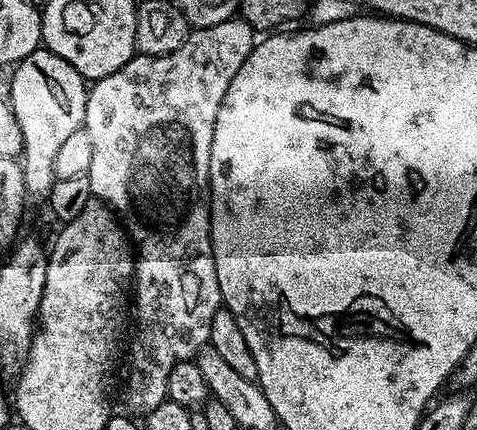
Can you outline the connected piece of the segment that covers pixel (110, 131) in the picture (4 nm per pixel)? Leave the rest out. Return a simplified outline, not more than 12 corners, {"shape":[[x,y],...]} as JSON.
{"shape":[[242,18],[91,84],[99,202],[134,244],[124,399],[222,310],[210,145]]}

